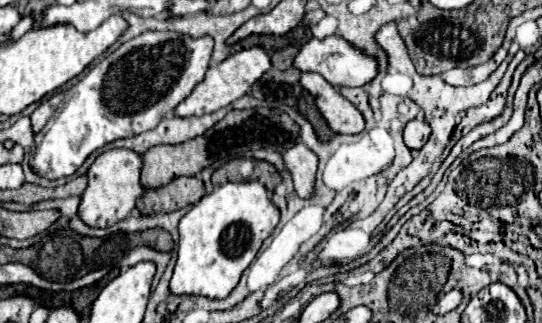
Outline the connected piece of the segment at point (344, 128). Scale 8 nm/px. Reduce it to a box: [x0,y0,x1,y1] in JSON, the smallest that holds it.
[300,73,366,135]

